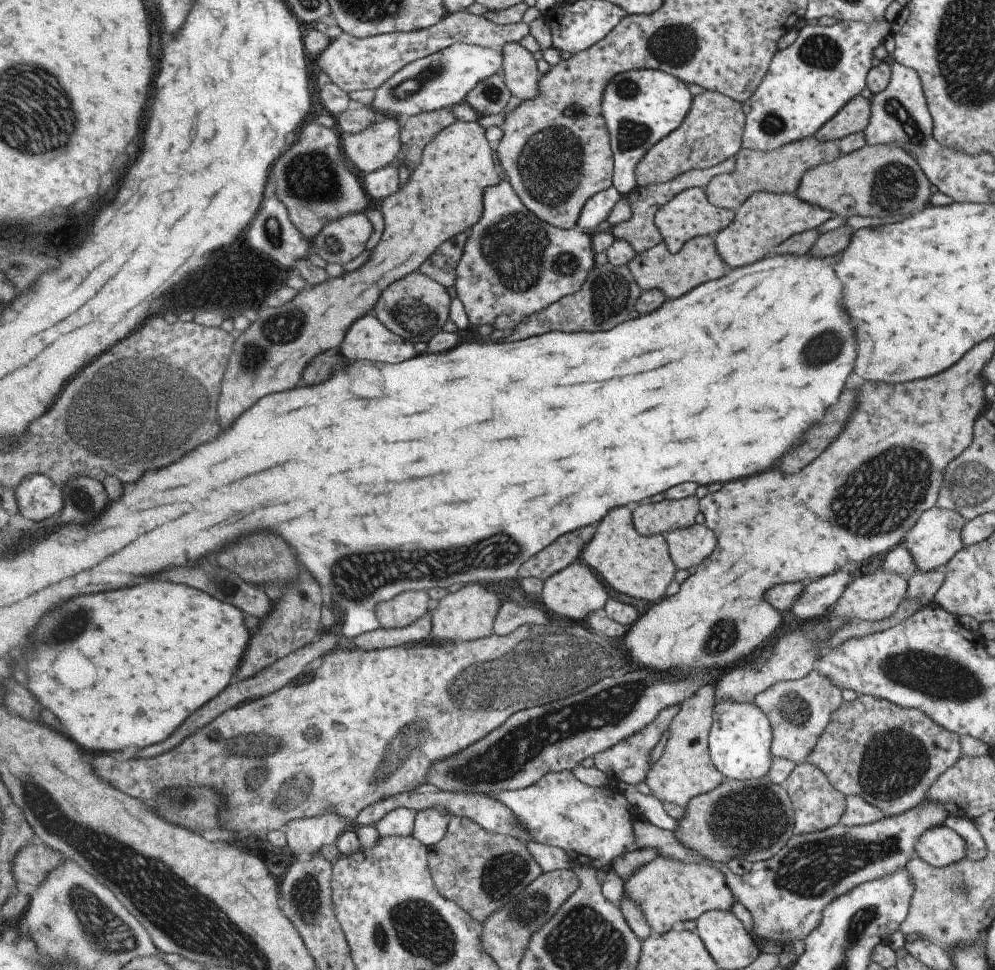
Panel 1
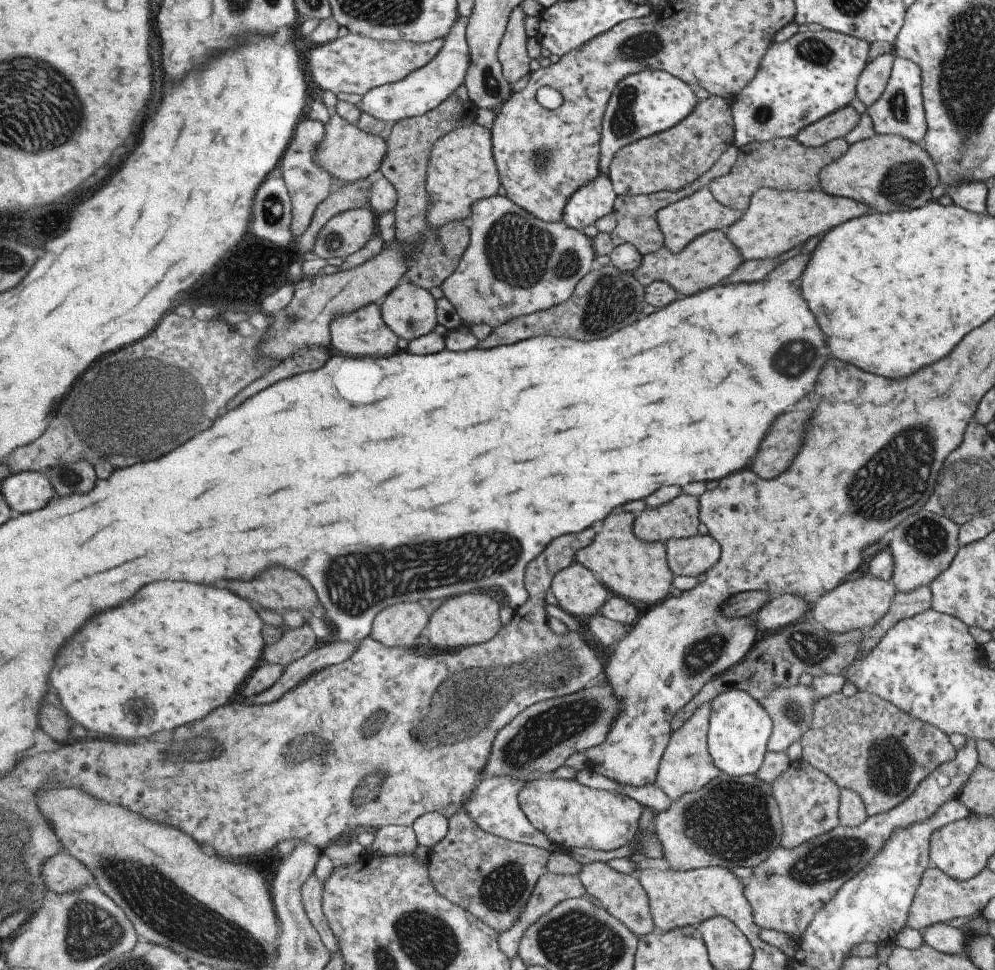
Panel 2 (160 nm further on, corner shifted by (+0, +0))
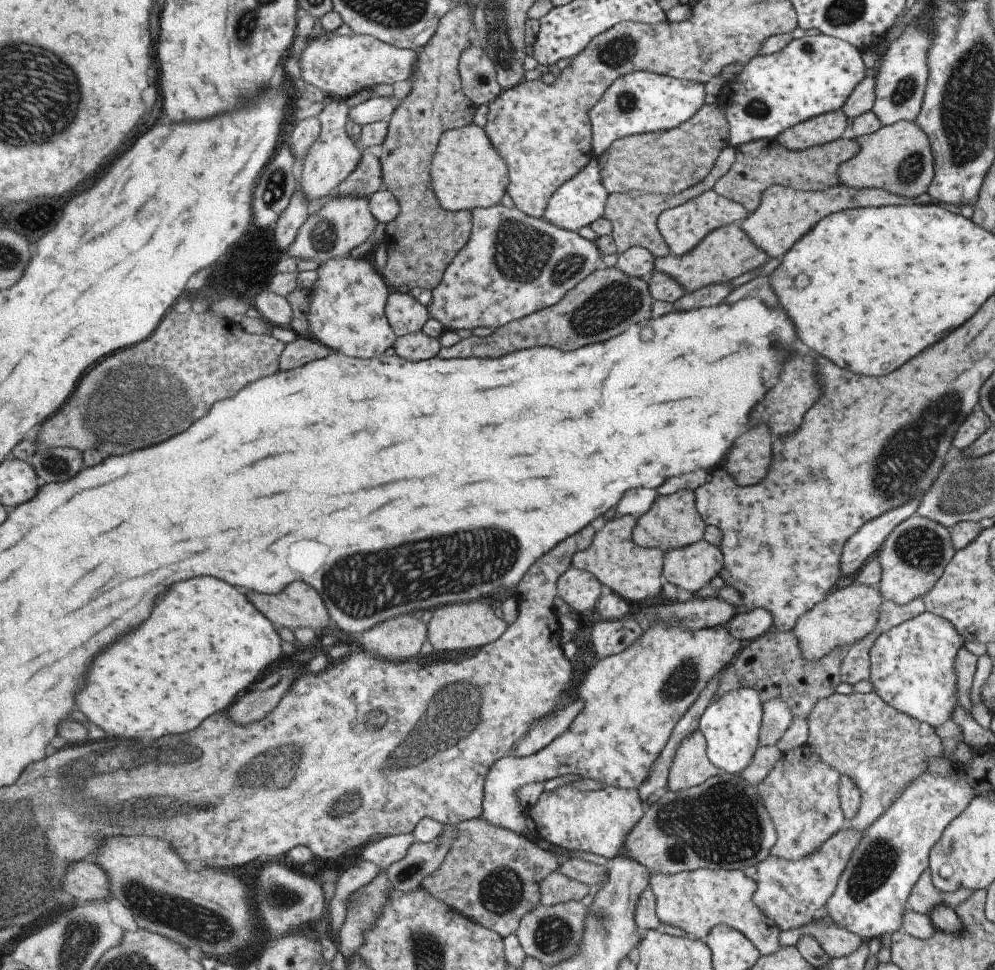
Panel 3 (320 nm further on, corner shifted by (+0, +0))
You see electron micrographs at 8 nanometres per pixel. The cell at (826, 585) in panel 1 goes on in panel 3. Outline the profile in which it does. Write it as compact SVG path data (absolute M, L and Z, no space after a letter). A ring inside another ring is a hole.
M753 608L749 612L736 614L725 628L735 640L745 644L773 629L773 620L765 608Z

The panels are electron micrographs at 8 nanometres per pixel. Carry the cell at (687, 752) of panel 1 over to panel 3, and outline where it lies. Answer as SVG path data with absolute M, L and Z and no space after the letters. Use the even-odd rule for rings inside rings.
M699 730L683 738L674 752L666 779L668 791L695 787L721 772L707 759L705 740Z

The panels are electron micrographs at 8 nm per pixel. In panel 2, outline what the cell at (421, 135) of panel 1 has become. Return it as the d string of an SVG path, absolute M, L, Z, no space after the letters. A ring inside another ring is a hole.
M463 84L439 108L435 108L423 116L407 118L407 120L395 123L388 138L389 152L385 154L380 175L387 178L398 193L398 206L394 212L396 215L395 237L403 240L405 252L411 252L411 254L415 254L413 258L417 258L411 264L411 272L407 272L406 280L421 288L427 288L427 290L443 287L444 282L457 272L472 240L469 221L457 220L457 222L449 223L437 230L433 226L429 226L429 222L427 222L429 194L426 187L429 160L437 140L461 126L476 123L478 110L477 104L469 97L466 84Z

